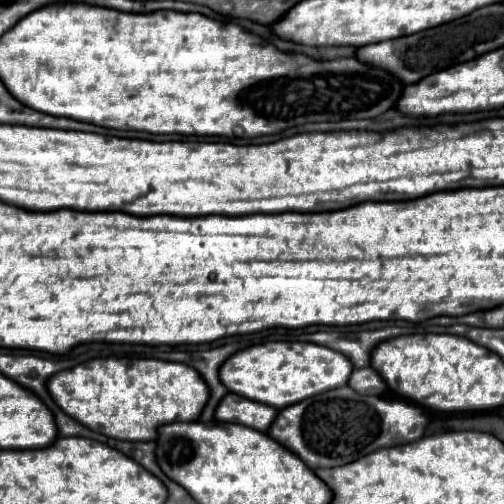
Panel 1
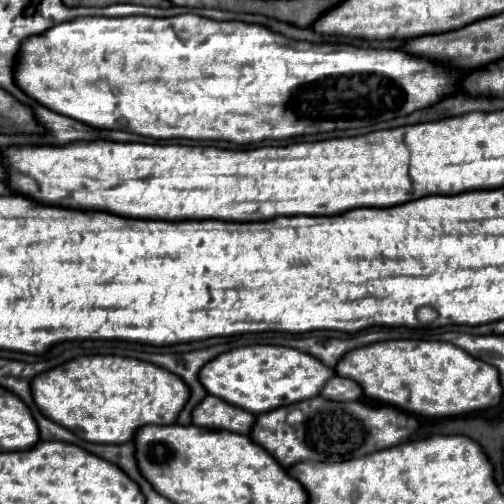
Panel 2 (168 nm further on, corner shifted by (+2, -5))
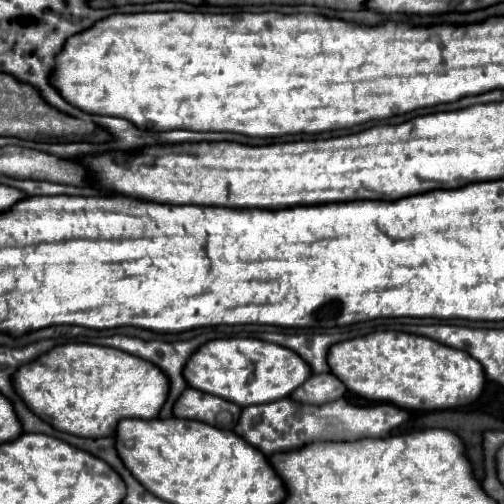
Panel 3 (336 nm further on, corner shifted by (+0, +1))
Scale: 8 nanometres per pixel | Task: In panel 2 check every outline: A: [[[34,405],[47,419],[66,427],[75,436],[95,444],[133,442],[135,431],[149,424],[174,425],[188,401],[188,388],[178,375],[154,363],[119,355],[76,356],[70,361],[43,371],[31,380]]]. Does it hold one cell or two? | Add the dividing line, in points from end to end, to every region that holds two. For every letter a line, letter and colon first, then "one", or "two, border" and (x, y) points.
A: one

